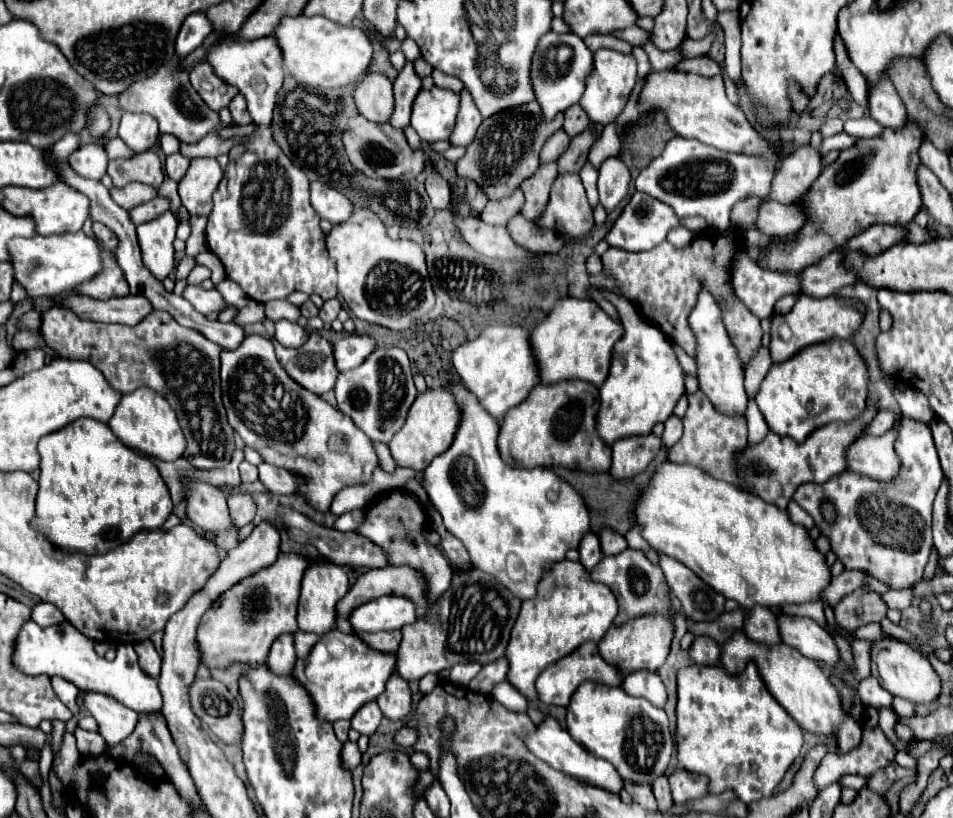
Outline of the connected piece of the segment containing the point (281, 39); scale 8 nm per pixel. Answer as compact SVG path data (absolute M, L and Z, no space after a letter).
M284 17L274 31L284 57L284 67L304 85L344 87L356 85L372 63L372 41L360 27L338 25L324 17Z

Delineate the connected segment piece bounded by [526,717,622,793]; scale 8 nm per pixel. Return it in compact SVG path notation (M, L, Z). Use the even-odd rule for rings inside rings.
M546 717L544 723L540 723L536 727L534 733L530 733L526 737L526 747L542 761L546 761L548 765L552 765L554 769L562 771L562 773L568 773L570 777L576 777L576 779L582 779L590 785L596 785L596 787L602 787L610 793L620 793L622 789L622 777L618 775L618 771L614 771L614 765L612 763L606 763L606 759L598 759L594 755L590 755L584 747L580 747L566 729L562 729L558 725L556 719L552 717Z

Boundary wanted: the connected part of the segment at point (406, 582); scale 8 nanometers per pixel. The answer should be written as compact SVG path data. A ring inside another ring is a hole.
M384 567L384 569L370 569L356 579L352 589L346 593L346 599L338 605L338 631L352 633L350 627L350 611L368 603L370 599L382 595L400 595L420 603L424 599L424 581L418 571L410 567Z

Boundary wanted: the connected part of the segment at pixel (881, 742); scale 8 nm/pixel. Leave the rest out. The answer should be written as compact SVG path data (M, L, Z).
M864 729L864 739L860 747L850 753L828 753L814 773L816 789L824 789L830 783L836 783L840 775L854 773L862 777L870 777L874 771L888 767L894 761L896 749L884 737L884 733L876 729Z

